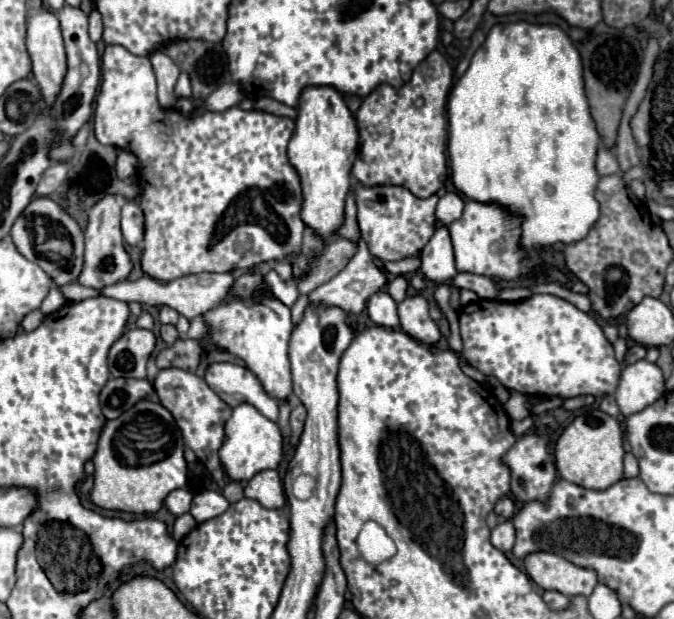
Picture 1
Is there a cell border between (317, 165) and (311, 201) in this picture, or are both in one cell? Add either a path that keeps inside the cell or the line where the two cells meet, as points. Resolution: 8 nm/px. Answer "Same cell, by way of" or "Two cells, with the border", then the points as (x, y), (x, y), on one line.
Same cell, by way of (311, 177)

